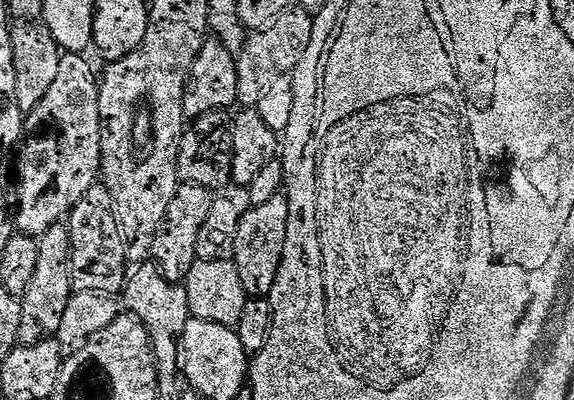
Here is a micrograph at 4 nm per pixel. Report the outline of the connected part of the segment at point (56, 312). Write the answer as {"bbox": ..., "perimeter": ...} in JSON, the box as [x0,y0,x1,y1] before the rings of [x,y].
{"bbox":[19,223,75,347],"perimeter":[[[58,223],[40,237],[39,262],[31,287],[22,300],[23,311],[19,328],[19,345],[33,347],[45,340],[56,338],[62,327],[62,319],[69,301],[75,294],[74,263],[71,237],[66,224]]]}

